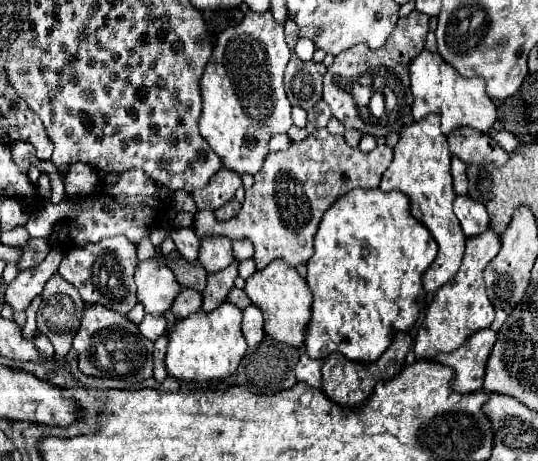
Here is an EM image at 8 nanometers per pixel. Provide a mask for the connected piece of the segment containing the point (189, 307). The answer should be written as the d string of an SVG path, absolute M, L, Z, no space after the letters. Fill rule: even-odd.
M182 289L172 303L172 311L178 319L196 313L202 307L202 293L196 289Z

